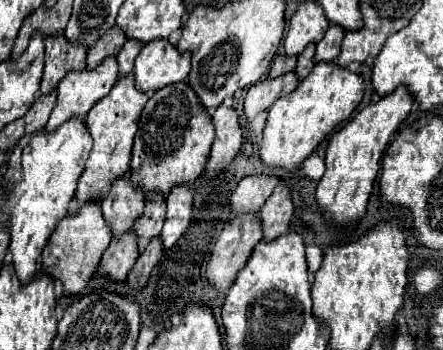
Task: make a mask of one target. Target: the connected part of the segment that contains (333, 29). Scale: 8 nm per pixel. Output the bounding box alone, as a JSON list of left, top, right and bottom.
[316,23,344,61]

